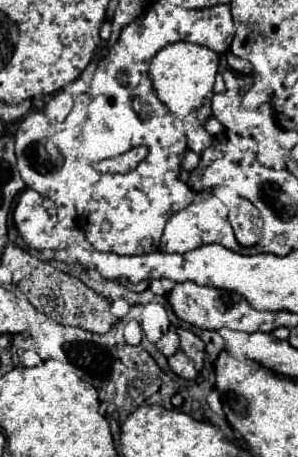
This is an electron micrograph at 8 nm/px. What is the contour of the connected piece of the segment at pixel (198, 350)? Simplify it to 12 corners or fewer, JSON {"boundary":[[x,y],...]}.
{"boundary":[[177,328],[181,350],[201,370],[205,342],[187,328]]}

